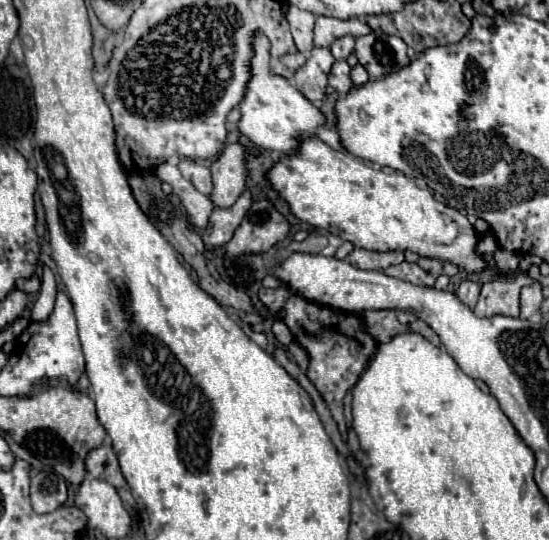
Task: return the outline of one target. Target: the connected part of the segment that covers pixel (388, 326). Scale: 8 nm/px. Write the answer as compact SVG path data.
M370 310L362 312L366 330L378 340L378 342L390 342L396 334L400 334L400 322L396 320L394 310Z

